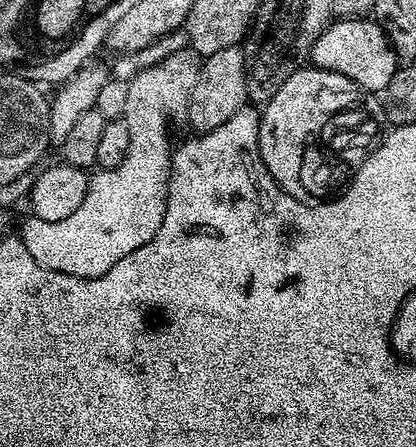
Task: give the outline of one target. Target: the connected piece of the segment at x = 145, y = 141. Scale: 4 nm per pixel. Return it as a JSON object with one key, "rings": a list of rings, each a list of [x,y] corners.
{"rings":[[[173,52],[166,60],[145,68],[134,80],[128,81],[127,106],[124,120],[131,134],[131,146],[127,146],[127,158],[117,168],[107,168],[89,176],[87,194],[83,202],[79,202],[79,210],[67,214],[67,218],[59,218],[59,222],[47,222],[36,218],[19,229],[21,240],[27,246],[31,258],[39,262],[47,270],[55,270],[63,274],[71,274],[75,278],[99,278],[119,262],[119,258],[127,258],[131,250],[139,250],[159,230],[163,222],[163,214],[167,210],[167,194],[169,193],[169,176],[173,170],[174,149],[169,148],[169,119],[172,116],[186,115],[189,107],[189,95],[195,86],[195,78],[201,69],[201,60],[196,52]]]}

